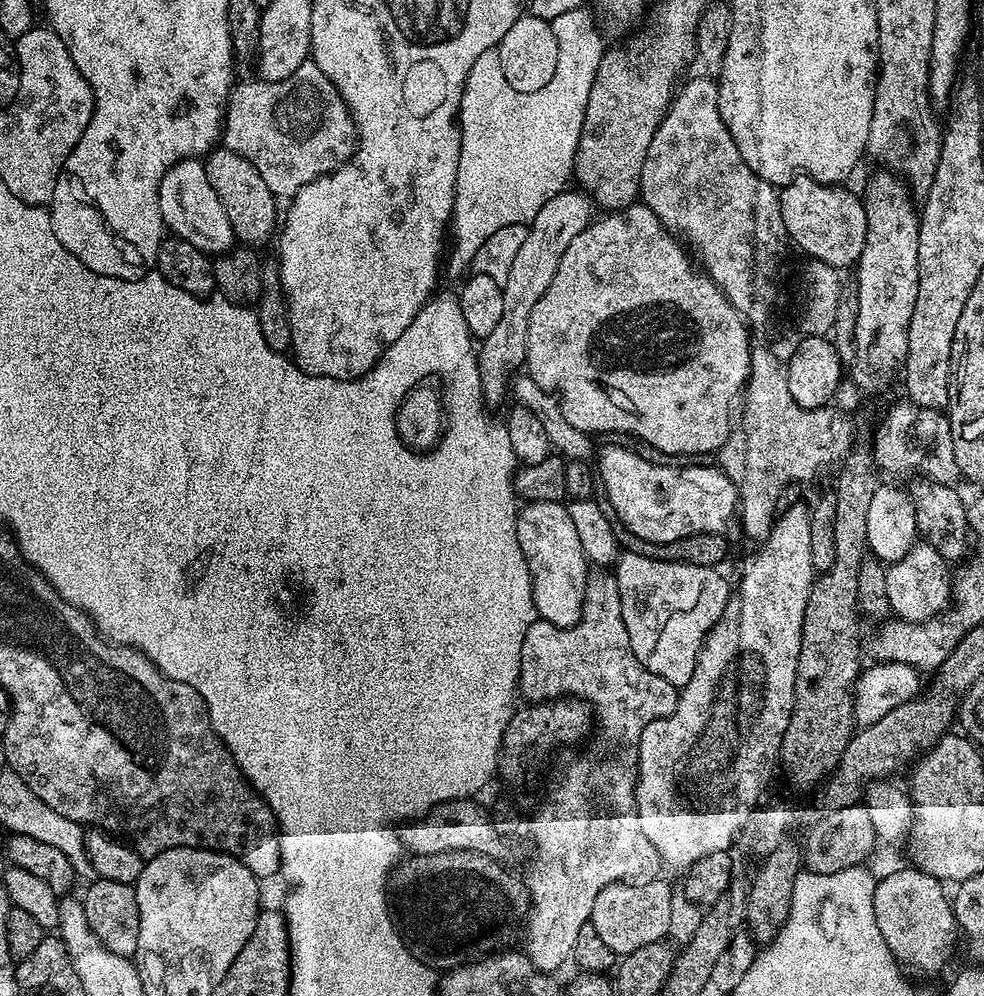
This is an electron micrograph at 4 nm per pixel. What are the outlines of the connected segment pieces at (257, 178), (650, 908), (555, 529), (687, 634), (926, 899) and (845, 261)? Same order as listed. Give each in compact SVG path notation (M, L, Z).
M217 146L208 153L203 161L206 178L210 178L210 186L214 186L214 194L222 202L222 210L226 210L226 218L230 218L233 237L244 246L261 246L268 239L273 239L278 228L278 198L266 186L262 174L242 158L242 154L234 154L234 150Z
M660 878L611 884L594 898L590 923L598 930L602 942L606 942L617 957L624 957L642 946L663 941L669 935L673 891L673 885L663 884Z
M561 501L528 502L517 511L518 546L526 558L532 579L537 617L559 628L580 623L584 615L584 595L590 575L590 561L584 557L582 542L574 531L567 507Z
M627 550L619 553L614 575L622 602L622 620L626 622L626 632L630 634L630 646L648 673L658 674L658 678L666 678L666 682L677 686L690 682L690 674L694 674L704 639L718 618L722 618L722 610L726 610L728 605L730 584L728 588L727 582L718 573L716 568L683 564L677 560L655 560L650 554L639 556Z
M915 866L896 868L877 879L874 890L874 918L882 938L886 938L888 949L896 959L909 969L932 976L944 968L952 947L958 940L956 915L952 912L949 893L944 893L945 885L938 878L920 871Z
M799 175L789 184L783 185L779 189L778 195L782 222L788 231L788 239L793 245L797 244L808 255L808 258L828 264L837 270L851 269L855 265L866 246L866 210L863 199L857 193L855 196L848 186L823 184L817 180L811 180L809 176Z

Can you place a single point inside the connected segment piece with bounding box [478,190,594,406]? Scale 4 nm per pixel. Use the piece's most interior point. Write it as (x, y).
(505, 350)

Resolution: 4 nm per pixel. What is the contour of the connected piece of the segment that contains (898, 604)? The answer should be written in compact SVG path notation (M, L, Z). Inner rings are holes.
M917 542L901 560L895 560L886 569L886 598L891 611L899 619L923 624L949 607L952 599L950 564L942 558L942 554L938 554L938 550L934 550L934 546Z

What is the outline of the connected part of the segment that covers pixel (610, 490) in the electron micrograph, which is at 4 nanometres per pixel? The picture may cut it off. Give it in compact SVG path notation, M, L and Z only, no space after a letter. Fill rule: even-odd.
M608 444L600 452L600 457L594 460L598 469L598 480L602 492L608 495L607 507L616 511L615 519L620 519L619 527L633 532L640 540L645 540L648 546L669 544L686 539L687 536L702 536L709 532L727 533L727 528L734 524L738 516L738 497L734 482L719 467L707 468L704 462L688 462L683 466L654 466L654 462L646 462L631 447L623 448L620 444Z

